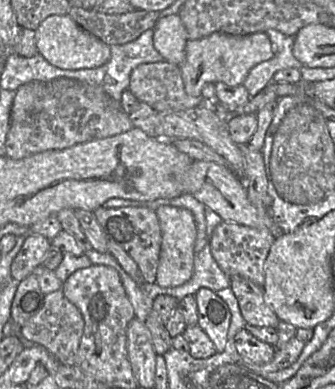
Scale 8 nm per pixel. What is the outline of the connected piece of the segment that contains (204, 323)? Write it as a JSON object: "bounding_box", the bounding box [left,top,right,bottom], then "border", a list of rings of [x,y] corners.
{"bounding_box":[195,288,231,353],"border":[[[200,288],[195,294],[198,322],[197,325],[208,335],[218,353],[227,344],[231,312],[228,305],[215,292]]]}

